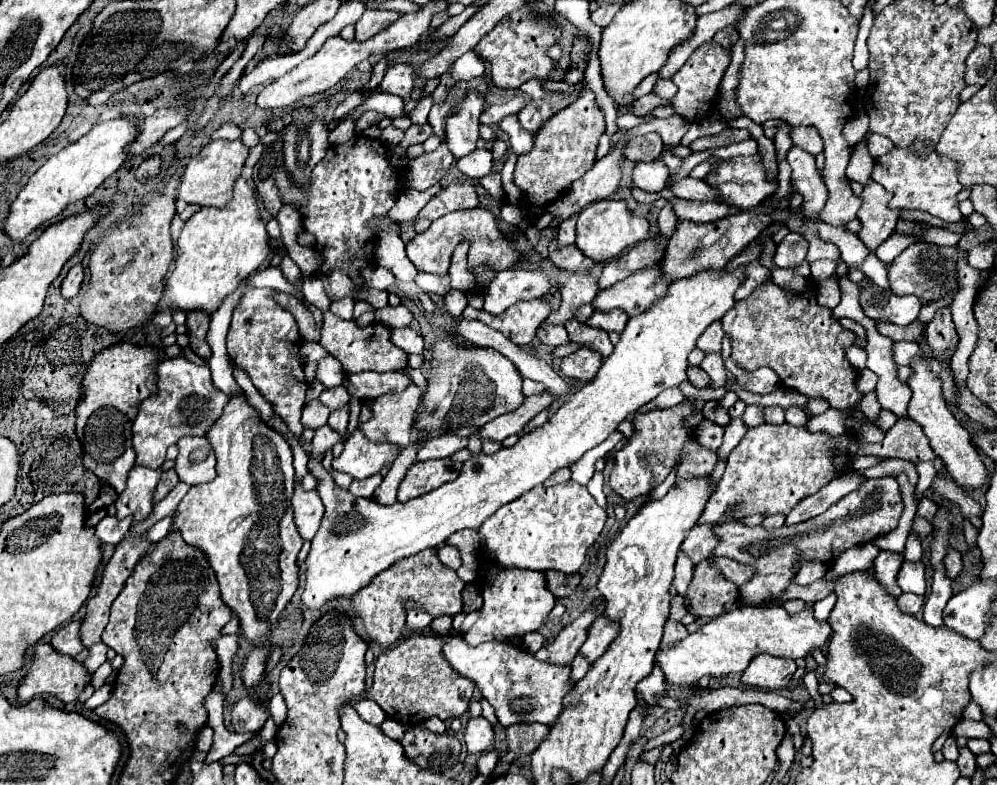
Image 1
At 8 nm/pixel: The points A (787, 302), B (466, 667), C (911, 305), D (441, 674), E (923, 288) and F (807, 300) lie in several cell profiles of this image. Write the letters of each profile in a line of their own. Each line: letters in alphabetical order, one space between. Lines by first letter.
A F
B
C
D
E

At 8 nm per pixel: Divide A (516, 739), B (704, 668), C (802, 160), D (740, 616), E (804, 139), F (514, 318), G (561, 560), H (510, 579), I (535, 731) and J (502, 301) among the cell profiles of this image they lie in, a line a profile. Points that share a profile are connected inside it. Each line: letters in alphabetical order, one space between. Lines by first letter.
A I
B D
C
E
F
G
H
J

